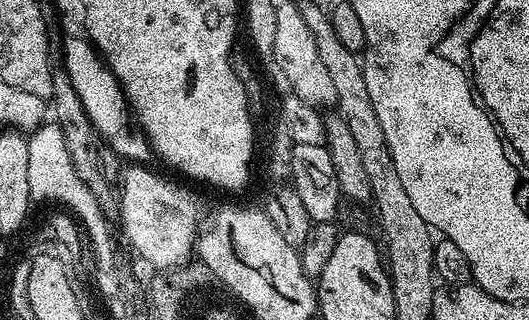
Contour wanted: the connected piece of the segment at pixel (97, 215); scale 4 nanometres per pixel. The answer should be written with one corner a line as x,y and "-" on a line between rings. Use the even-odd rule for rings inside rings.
54,121
44,122
30,134
27,179
30,180
31,195
29,198
32,202
51,201
76,213
74,216
85,232
91,248
95,264
95,283
102,288
103,292
109,294
124,290
125,284
120,280
121,277
115,265
115,247
107,225
108,220
101,210
101,205
94,199
94,193
75,174
70,152
67,151
67,145
63,140
63,131

